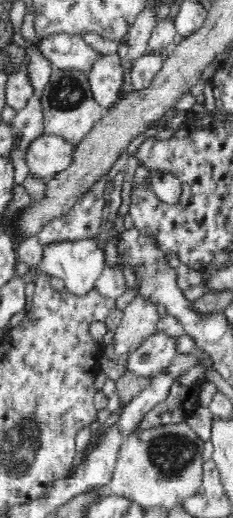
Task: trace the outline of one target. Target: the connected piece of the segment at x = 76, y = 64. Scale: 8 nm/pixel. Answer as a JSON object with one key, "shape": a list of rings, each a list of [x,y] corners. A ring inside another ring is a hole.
{"shape":[[[48,35],[37,42],[39,52],[58,69],[79,69],[87,73],[100,55],[84,42],[81,35]]]}

